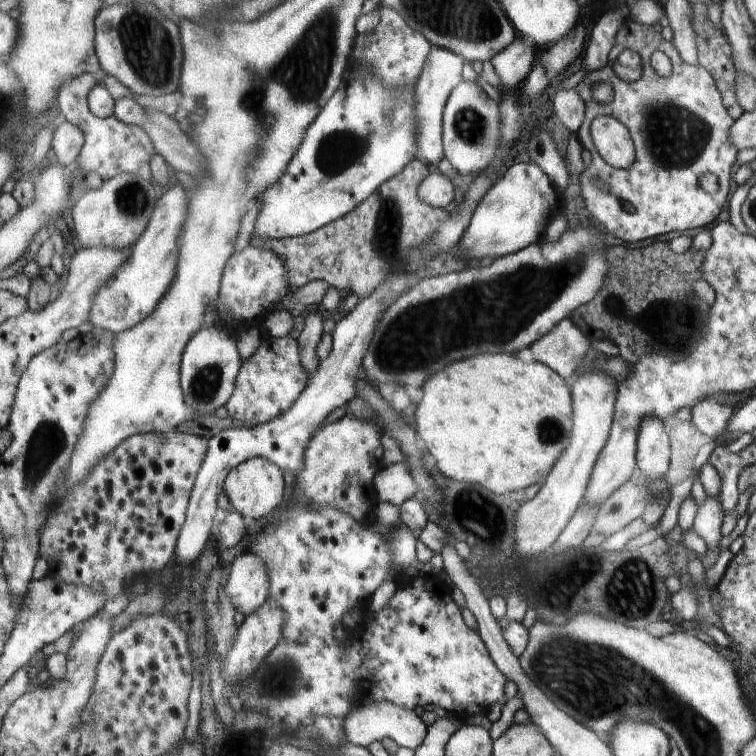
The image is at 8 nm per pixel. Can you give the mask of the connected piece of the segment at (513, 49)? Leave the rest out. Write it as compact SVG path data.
M514 40L508 48L499 52L491 59L492 66L501 80L502 89L517 90L531 72L536 52L532 43L524 40Z

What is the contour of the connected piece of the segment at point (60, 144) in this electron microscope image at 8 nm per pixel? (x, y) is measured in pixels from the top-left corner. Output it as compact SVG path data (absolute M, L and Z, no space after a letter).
M62 119L58 123L51 144L51 149L54 150L59 163L72 166L80 159L84 146L86 146L86 132L78 124Z

